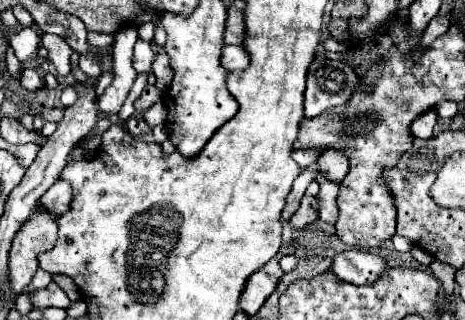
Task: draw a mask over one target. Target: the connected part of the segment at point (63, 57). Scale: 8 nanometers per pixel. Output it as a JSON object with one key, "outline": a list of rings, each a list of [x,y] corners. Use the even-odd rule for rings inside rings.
{"outline":[[[52,34],[42,36],[42,46],[48,50],[48,60],[56,66],[58,76],[68,76],[72,48],[60,36],[52,36]]]}

